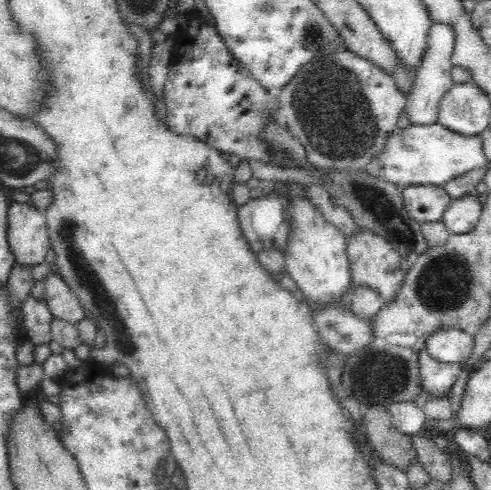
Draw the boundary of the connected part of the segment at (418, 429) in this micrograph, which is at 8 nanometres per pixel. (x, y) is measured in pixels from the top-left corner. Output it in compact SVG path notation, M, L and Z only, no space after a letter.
M417 401L392 403L387 406L390 420L404 435L423 434L427 432L427 416Z

